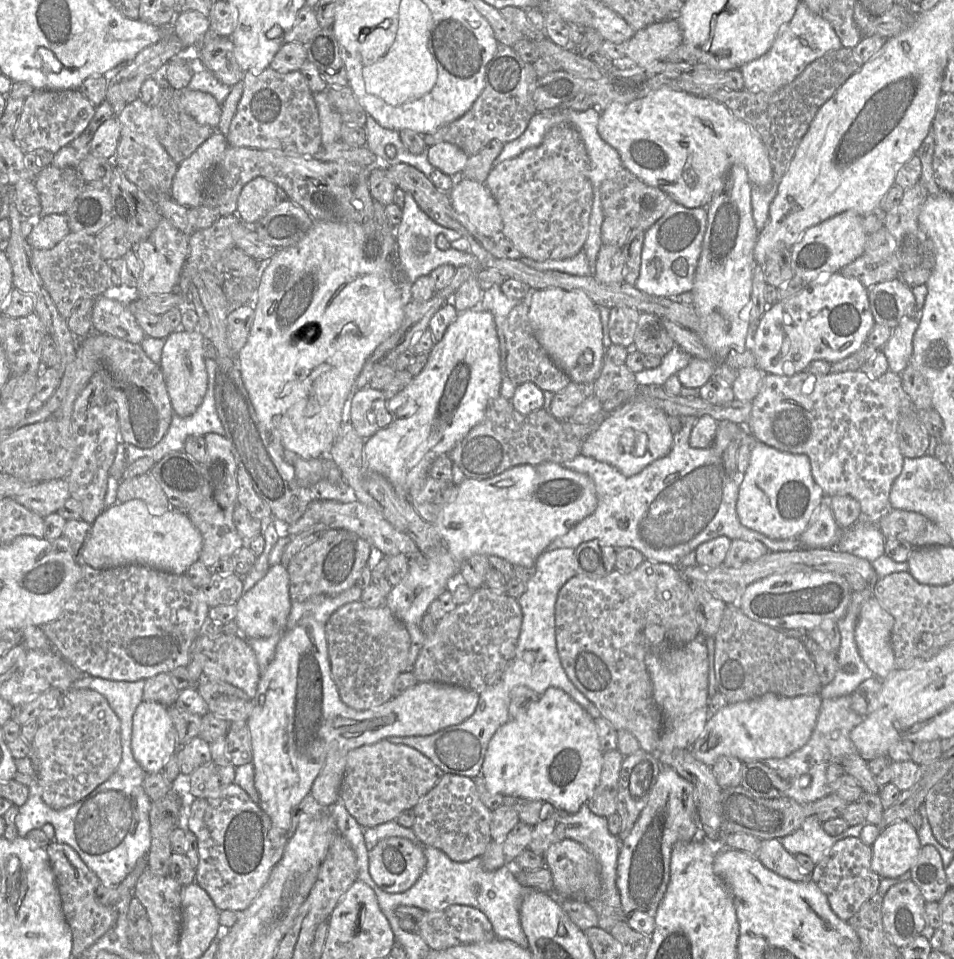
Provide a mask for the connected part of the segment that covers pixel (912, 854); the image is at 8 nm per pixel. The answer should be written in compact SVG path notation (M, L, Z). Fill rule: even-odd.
M906 820L896 821L882 829L872 844L871 869L881 878L897 878L912 868L921 847L917 831Z

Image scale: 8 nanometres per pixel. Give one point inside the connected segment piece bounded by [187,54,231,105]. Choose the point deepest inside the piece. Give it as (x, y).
(202, 79)

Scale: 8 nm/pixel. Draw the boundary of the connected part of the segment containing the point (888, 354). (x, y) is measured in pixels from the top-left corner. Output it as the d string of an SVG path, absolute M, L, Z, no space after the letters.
M918 311L918 317L909 317L904 315L900 323L892 330L892 334L885 345L881 348L887 361L889 370L901 375L902 371L907 367L911 361L912 349L913 349L913 336L919 325L920 314Z

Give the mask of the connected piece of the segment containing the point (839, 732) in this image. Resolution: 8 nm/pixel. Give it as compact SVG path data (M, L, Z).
M851 695L836 699L822 699L815 728L808 742L789 756L763 761L770 769L788 783L786 796L800 804L814 802L831 793L830 784L844 774L842 761L857 750L851 741L851 731L865 717L855 713L851 708Z

